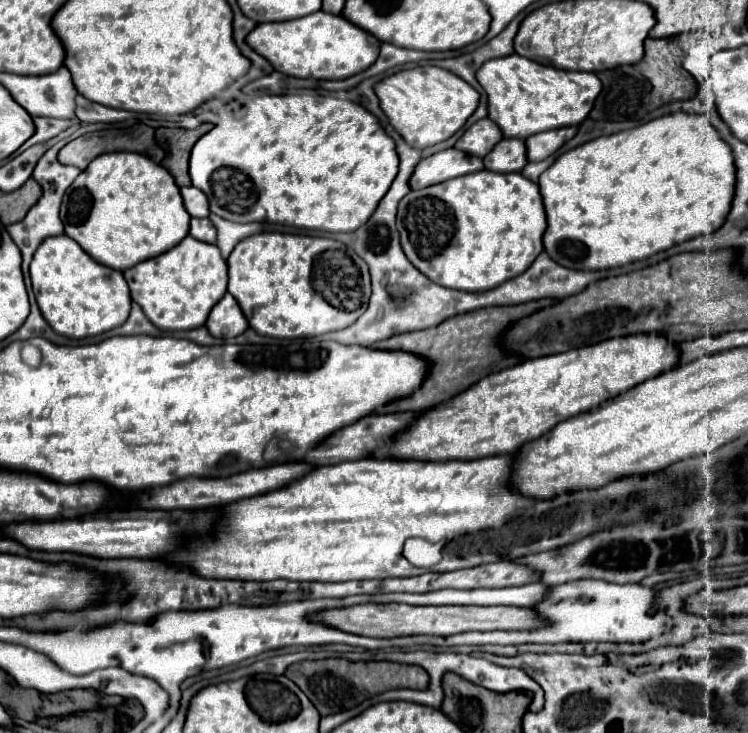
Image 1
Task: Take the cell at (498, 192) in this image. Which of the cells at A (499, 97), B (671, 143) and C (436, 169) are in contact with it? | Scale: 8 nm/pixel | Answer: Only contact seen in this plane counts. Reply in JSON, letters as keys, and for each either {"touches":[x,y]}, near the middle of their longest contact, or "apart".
{"A":"apart","B":{"touches":[545,215]},"C":{"touches":[448,179]}}

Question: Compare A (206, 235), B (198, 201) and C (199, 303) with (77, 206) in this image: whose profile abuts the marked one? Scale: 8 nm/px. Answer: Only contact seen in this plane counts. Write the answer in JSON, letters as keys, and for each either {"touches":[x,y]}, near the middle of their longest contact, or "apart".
{"A":{"touches":[188,225]},"B":{"touches":[183,203]},"C":{"touches":[156,255]}}

